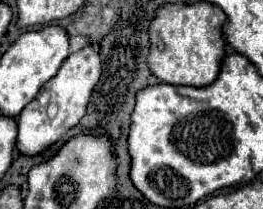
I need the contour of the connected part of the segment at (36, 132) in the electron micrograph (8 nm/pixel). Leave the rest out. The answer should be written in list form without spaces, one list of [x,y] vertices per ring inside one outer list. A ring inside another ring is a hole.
[[[87,44],[79,52],[67,56],[63,66],[59,68],[59,74],[55,74],[55,78],[51,78],[51,82],[47,82],[47,86],[39,90],[39,98],[35,98],[35,102],[31,102],[31,106],[27,106],[23,114],[19,114],[17,118],[19,152],[29,156],[39,154],[47,146],[57,142],[71,126],[75,126],[83,118],[99,78],[101,78],[101,56],[97,44]]]

